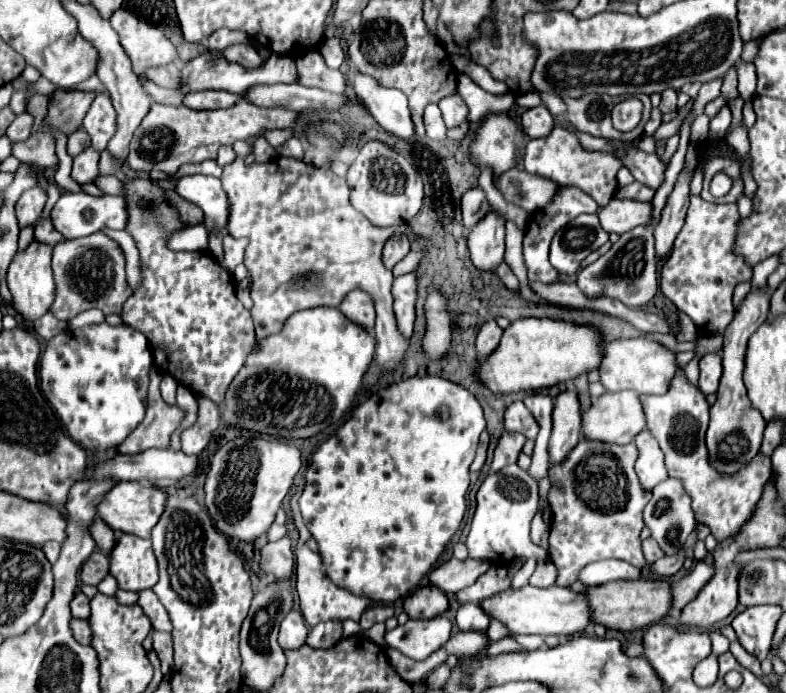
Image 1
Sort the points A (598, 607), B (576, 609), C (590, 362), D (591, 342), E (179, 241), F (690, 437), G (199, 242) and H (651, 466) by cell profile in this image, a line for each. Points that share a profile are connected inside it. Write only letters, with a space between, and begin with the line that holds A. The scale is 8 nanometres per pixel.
A
B
C D
E G
F
H

